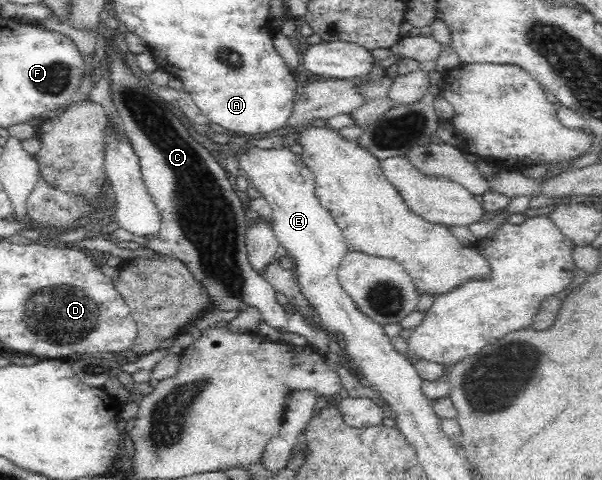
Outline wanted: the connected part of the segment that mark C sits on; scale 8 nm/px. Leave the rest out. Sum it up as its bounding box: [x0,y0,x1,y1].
[105,44,329,356]

